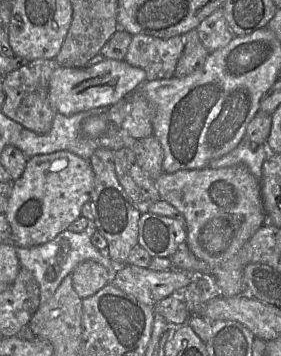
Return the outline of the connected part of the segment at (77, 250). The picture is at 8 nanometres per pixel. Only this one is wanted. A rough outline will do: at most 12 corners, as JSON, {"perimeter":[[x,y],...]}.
{"perimeter":[[67,229],[53,240],[16,247],[48,301],[85,260],[104,266],[110,282],[119,270],[107,249],[86,232]]}

